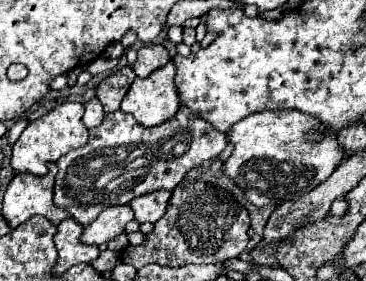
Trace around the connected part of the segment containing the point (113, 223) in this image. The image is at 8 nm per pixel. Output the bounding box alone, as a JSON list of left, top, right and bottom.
[81,206,133,246]

